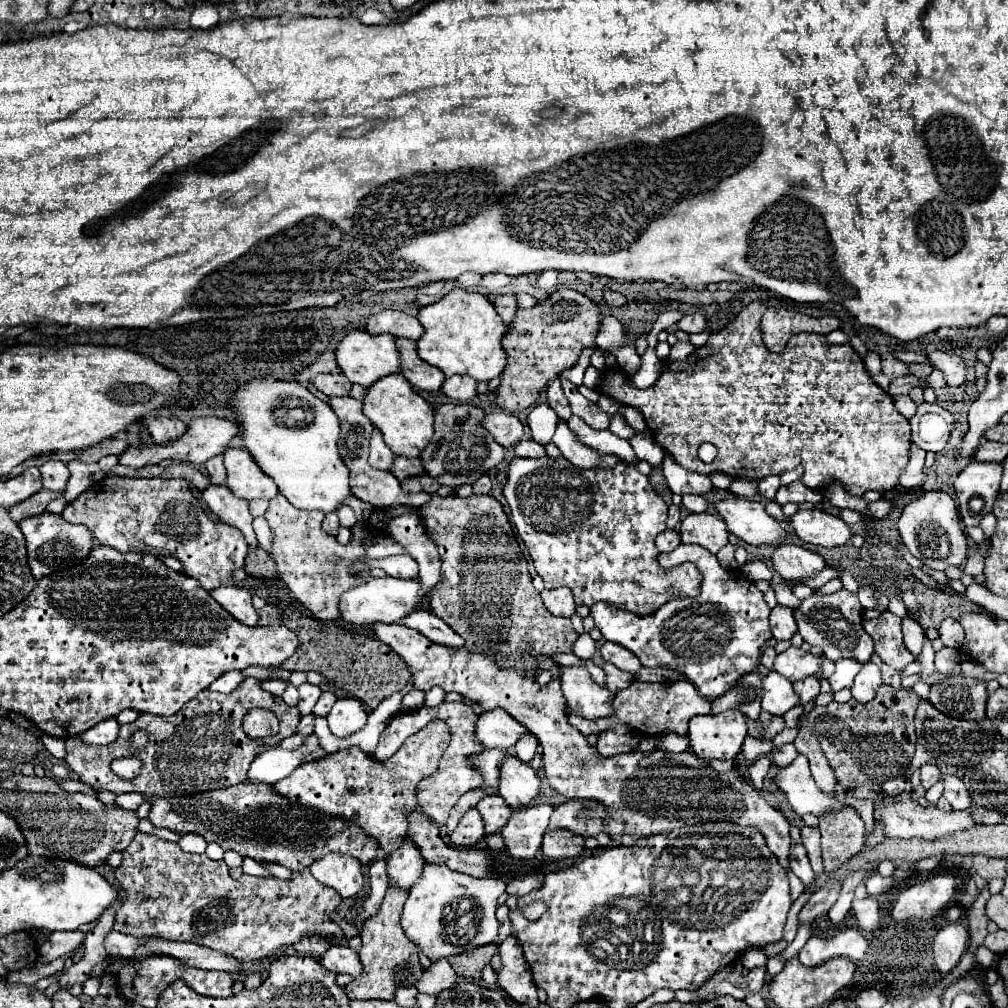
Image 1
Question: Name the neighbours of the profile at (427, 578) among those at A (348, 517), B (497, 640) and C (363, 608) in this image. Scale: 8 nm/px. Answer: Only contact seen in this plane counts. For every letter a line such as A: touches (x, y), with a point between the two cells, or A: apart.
A: apart
B: touches (436, 548)
C: touches (420, 586)

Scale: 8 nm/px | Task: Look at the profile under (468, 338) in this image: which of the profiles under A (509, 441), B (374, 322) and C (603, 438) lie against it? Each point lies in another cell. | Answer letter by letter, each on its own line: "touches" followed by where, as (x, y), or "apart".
A: apart
B: touches (421, 325)
C: apart

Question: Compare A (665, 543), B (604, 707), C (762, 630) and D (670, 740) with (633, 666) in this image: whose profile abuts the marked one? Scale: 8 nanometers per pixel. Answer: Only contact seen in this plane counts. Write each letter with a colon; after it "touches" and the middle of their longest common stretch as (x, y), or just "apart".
A: apart
B: apart
C: touches (627, 649)
D: apart

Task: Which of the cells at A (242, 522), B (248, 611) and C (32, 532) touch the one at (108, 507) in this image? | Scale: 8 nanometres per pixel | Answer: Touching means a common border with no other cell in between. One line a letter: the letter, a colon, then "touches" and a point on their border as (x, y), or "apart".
A: touches (222, 521)
B: touches (223, 585)
C: touches (83, 525)

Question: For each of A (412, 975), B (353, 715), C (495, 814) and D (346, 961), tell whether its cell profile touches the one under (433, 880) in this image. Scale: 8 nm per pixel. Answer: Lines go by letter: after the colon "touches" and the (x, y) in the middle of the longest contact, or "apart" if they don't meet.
A: touches (403, 928)
B: apart
C: apart
D: apart

